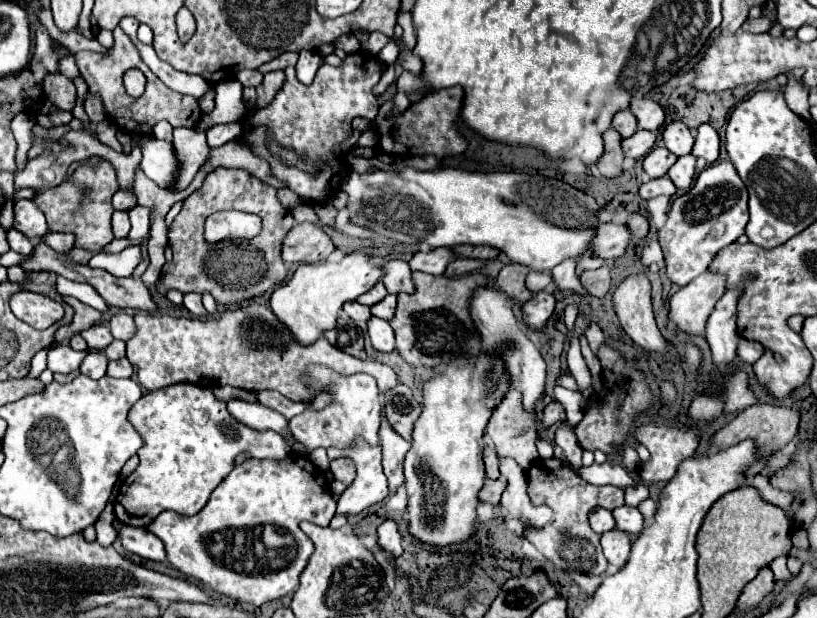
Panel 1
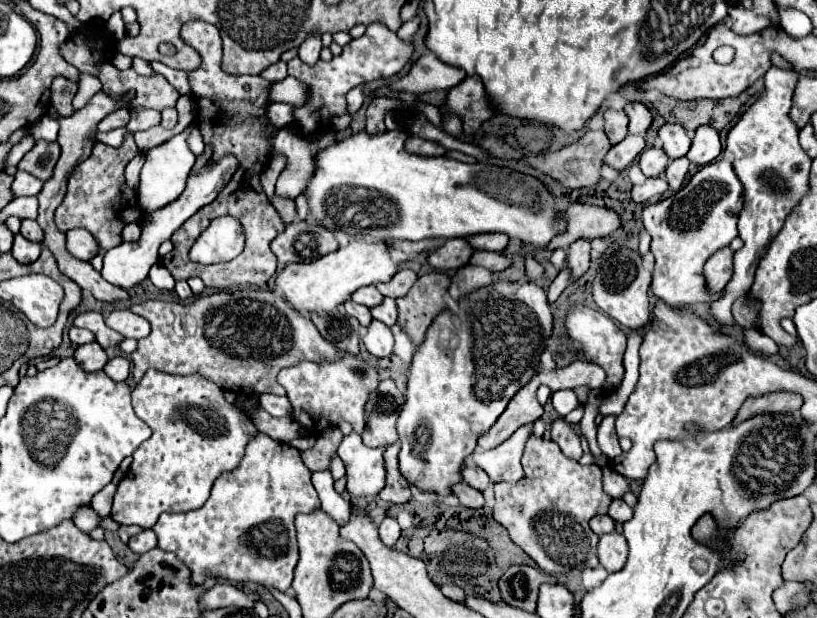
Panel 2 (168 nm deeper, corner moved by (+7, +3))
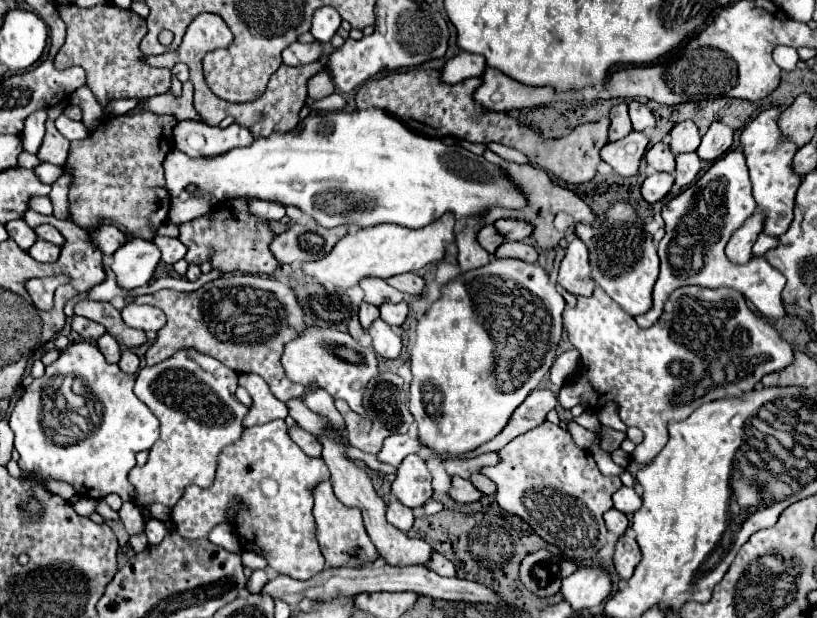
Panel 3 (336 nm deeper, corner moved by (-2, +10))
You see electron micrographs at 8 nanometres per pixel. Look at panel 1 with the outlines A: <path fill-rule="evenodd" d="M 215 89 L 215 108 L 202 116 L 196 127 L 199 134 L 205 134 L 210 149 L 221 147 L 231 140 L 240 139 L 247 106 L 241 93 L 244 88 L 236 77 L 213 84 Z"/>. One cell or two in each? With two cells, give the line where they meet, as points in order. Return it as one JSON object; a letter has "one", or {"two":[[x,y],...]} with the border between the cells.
{"A":{"two":[[242,122],[237,120],[214,123],[205,130],[205,133]]}}

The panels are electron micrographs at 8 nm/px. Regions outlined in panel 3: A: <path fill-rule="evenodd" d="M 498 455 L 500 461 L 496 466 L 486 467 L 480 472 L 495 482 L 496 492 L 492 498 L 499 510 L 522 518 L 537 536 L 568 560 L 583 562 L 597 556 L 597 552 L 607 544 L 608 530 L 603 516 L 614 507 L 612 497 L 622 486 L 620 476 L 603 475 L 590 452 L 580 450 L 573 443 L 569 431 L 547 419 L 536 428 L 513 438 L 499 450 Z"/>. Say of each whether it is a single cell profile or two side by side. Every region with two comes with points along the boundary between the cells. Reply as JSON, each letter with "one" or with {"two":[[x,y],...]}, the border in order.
{"A":"one"}

